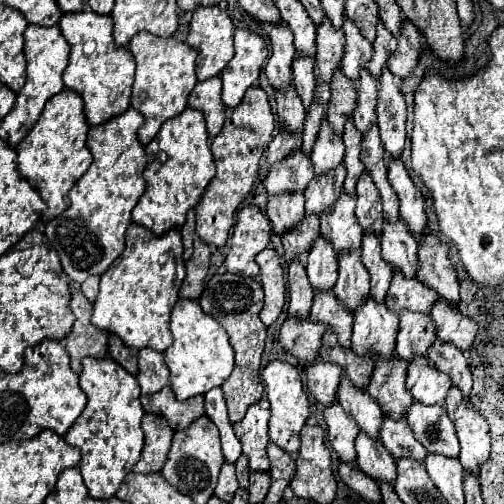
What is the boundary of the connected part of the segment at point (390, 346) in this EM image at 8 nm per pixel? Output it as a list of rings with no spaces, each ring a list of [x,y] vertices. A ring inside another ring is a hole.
[[[369,297],[355,309],[353,317],[351,347],[355,353],[379,353],[387,359],[395,355],[395,331],[399,329],[399,317],[395,311]]]

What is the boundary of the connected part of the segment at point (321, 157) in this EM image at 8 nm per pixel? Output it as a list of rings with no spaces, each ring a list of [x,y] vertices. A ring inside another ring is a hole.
[[[323,117],[317,141],[311,151],[315,175],[323,175],[323,173],[333,171],[343,161],[343,155],[345,155],[345,145],[343,145],[341,135],[335,133],[331,129],[331,125],[327,123],[327,117]]]

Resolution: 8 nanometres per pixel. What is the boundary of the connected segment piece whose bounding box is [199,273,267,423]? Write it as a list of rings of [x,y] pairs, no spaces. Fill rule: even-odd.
[[[217,273],[207,281],[205,291],[199,299],[199,305],[203,307],[205,313],[211,311],[211,315],[223,325],[223,329],[229,335],[229,343],[233,345],[235,355],[237,355],[237,365],[235,365],[233,373],[221,385],[225,401],[227,401],[227,409],[229,409],[229,419],[231,419],[231,423],[237,423],[245,417],[247,409],[261,399],[263,389],[265,389],[261,373],[259,373],[261,353],[263,353],[265,337],[267,337],[265,325],[259,319],[259,311],[263,307],[263,289],[253,277],[243,277],[243,275],[233,275],[233,273],[223,273],[223,275]]]

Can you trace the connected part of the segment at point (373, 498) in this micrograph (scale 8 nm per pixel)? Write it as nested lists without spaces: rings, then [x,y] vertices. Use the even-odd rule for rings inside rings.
[[[339,463],[337,475],[343,479],[343,483],[357,491],[367,503],[381,503],[381,495],[379,495],[379,485],[375,479],[371,479],[369,475],[365,475],[363,471],[359,471],[359,467],[355,463]]]

